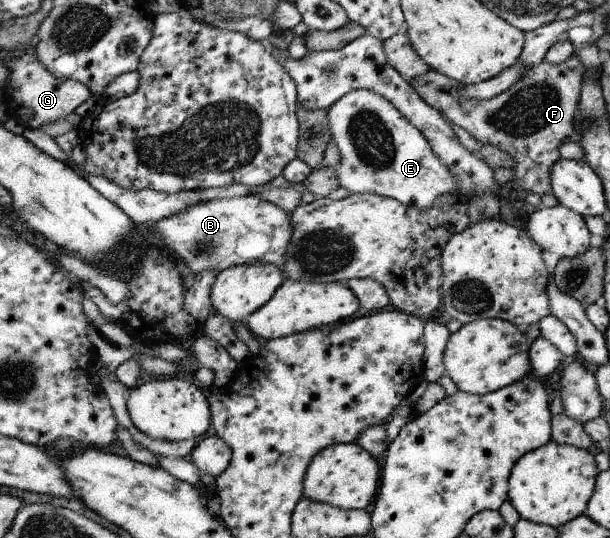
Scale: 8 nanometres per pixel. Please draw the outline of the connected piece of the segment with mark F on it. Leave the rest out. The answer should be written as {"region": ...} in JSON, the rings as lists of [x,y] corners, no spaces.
{"region":[[[572,56],[562,64],[542,62],[522,76],[506,92],[490,100],[476,100],[462,96],[460,82],[430,69],[418,78],[418,96],[429,106],[438,110],[448,122],[464,128],[480,144],[490,144],[514,158],[511,187],[522,188],[528,193],[552,193],[552,164],[559,160],[559,147],[575,138],[574,125],[579,121],[579,92],[584,75],[584,64]]]}

